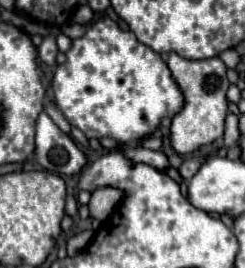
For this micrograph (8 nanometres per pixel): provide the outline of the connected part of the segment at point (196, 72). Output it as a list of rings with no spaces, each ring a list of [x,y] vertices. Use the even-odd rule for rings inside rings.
[[[170,53],[168,57],[168,69],[172,73],[172,79],[180,87],[184,95],[184,107],[172,117],[170,125],[170,145],[178,155],[188,155],[198,151],[204,145],[214,143],[224,135],[224,117],[228,111],[228,77],[226,77],[226,67],[218,57],[212,59],[202,59],[202,61],[192,61],[184,59],[176,53]]]

